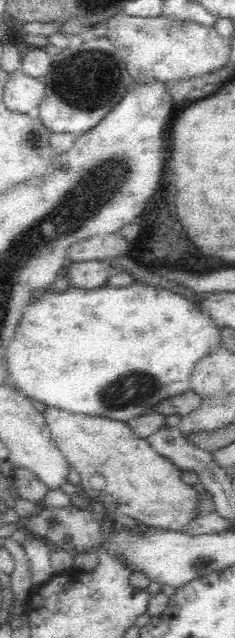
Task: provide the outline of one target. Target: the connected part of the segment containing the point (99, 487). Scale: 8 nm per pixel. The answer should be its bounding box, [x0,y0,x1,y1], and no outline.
[44,407,200,531]

